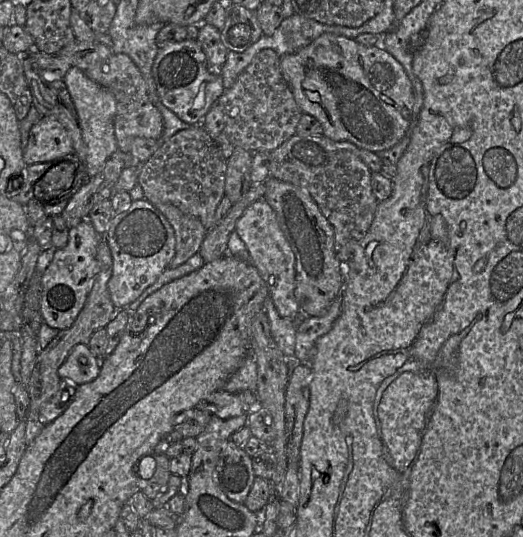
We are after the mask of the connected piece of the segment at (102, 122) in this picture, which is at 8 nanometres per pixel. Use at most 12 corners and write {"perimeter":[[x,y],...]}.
{"perimeter":[[72,66],[63,80],[90,179],[118,150],[116,100]]}

